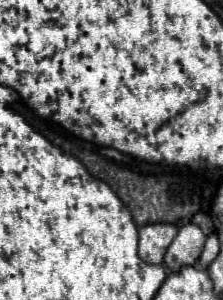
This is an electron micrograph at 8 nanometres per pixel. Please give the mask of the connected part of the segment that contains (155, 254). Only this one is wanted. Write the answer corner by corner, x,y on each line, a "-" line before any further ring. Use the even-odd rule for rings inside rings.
148,223
148,225
138,227
140,259
146,263
162,263
168,245
176,237
176,231
178,229
168,223

